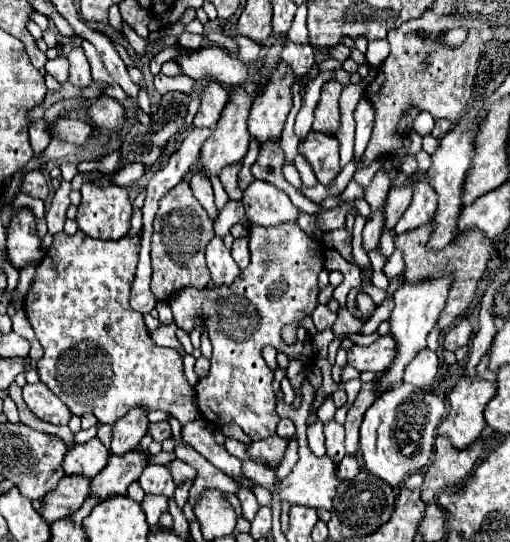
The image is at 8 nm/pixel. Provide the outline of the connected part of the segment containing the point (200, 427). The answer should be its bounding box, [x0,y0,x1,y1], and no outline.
[182,418,254,490]

